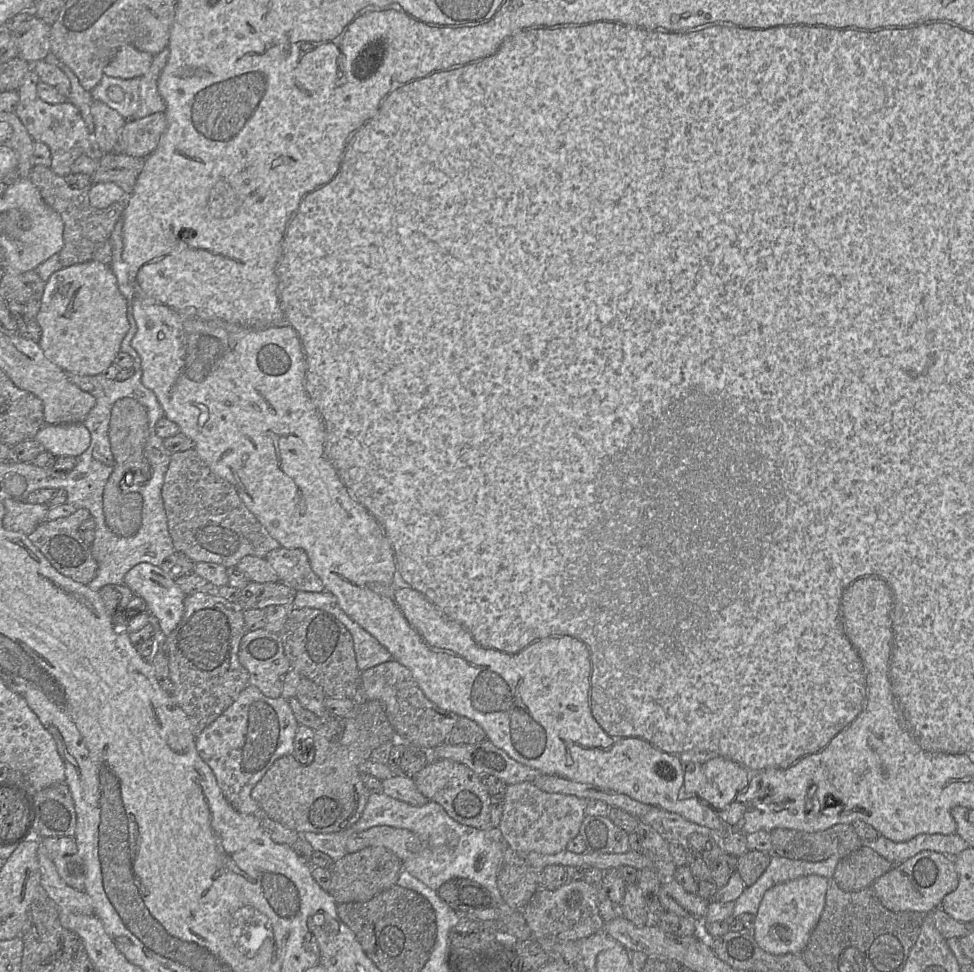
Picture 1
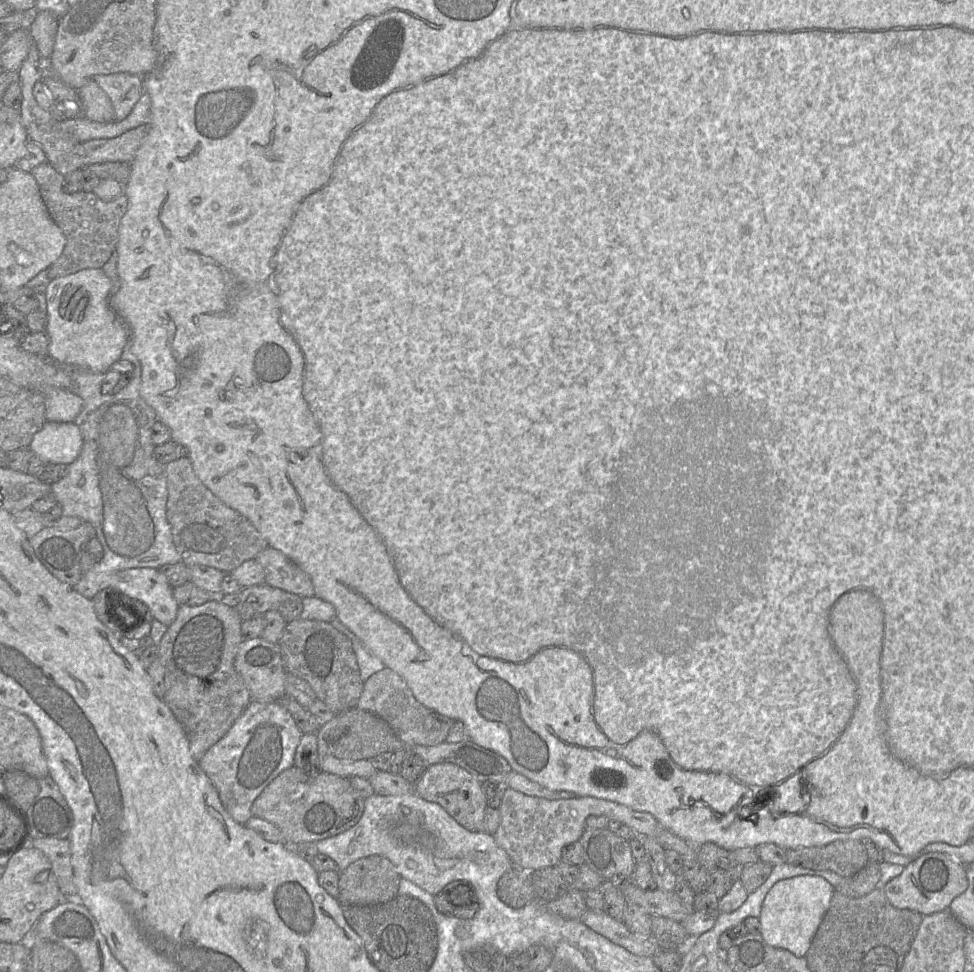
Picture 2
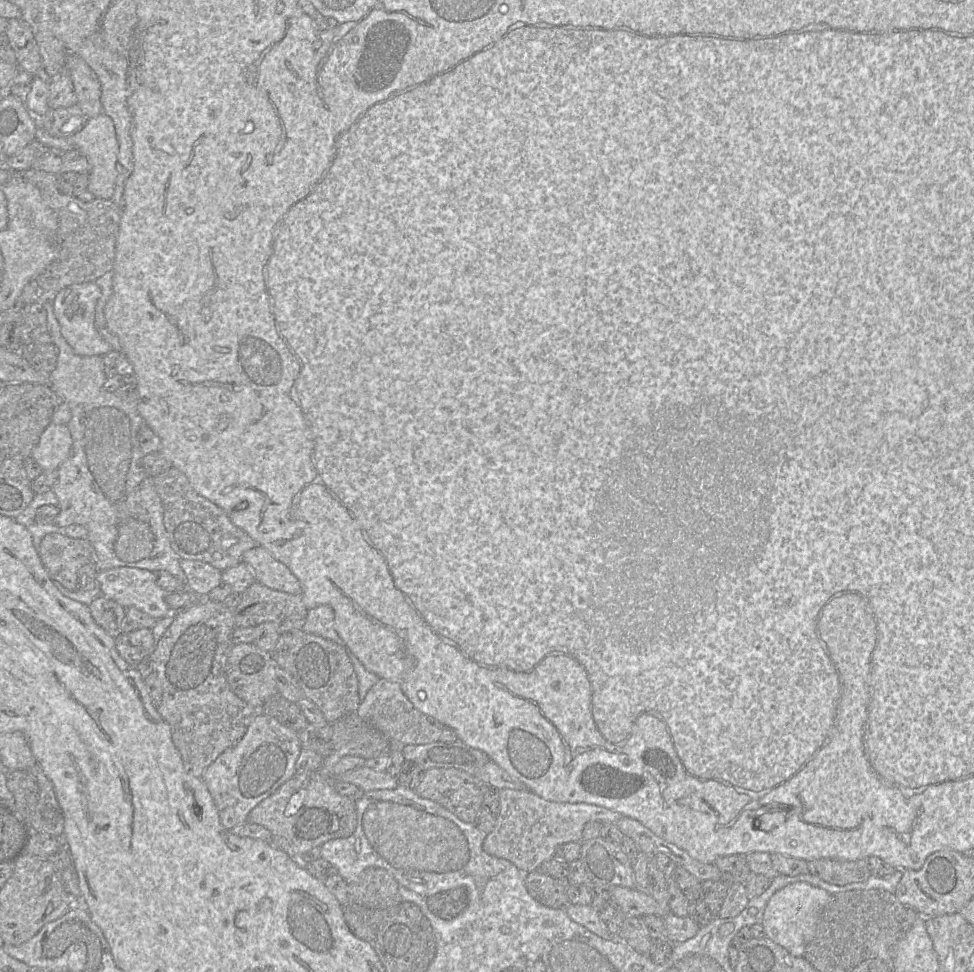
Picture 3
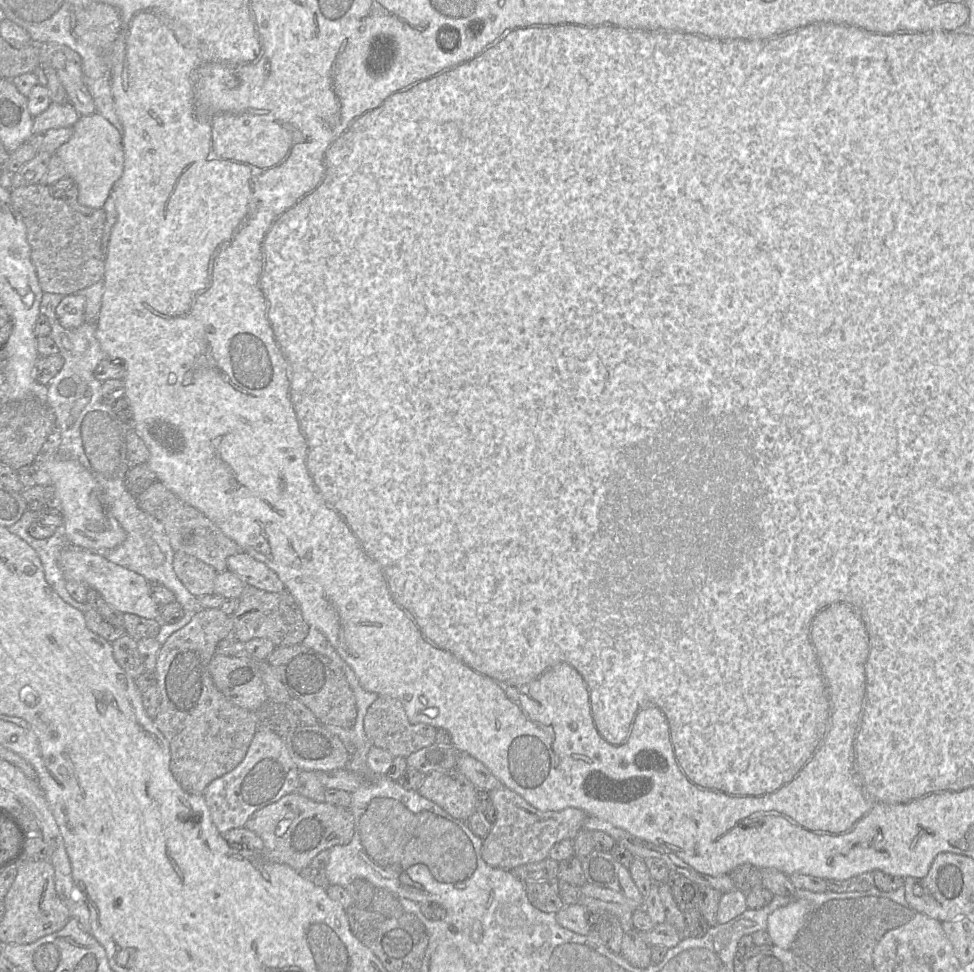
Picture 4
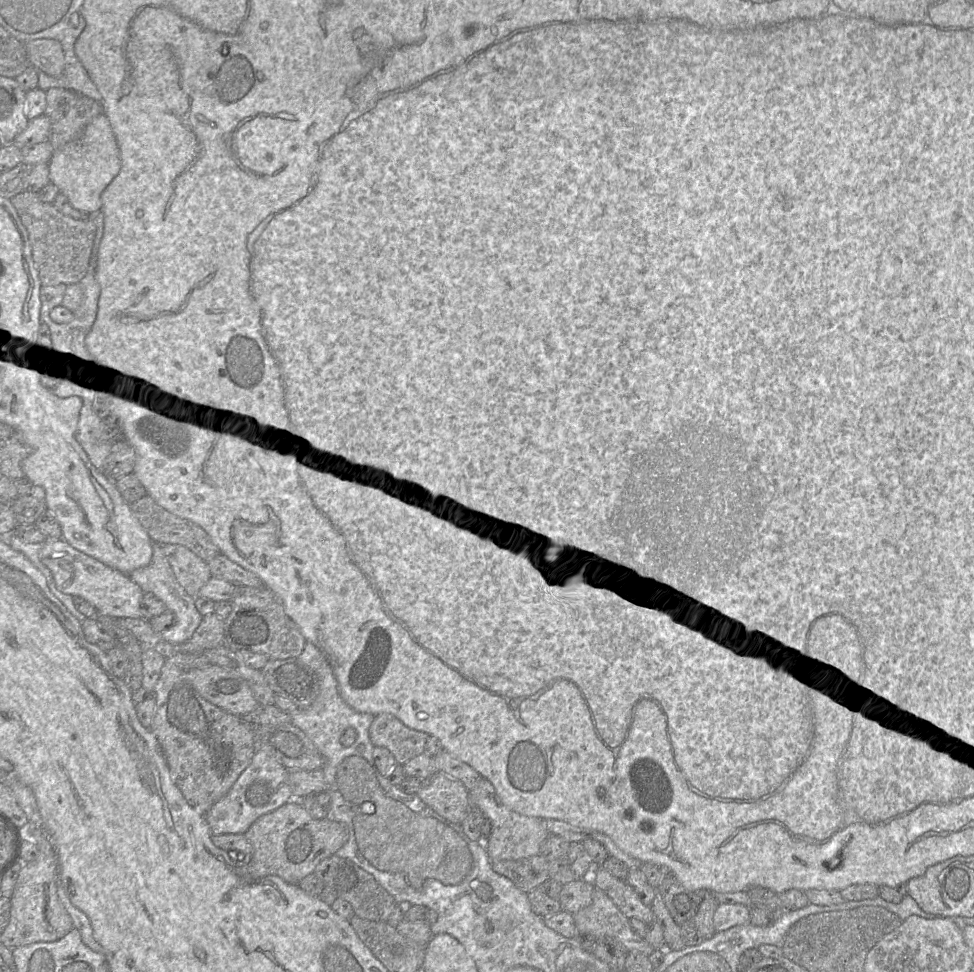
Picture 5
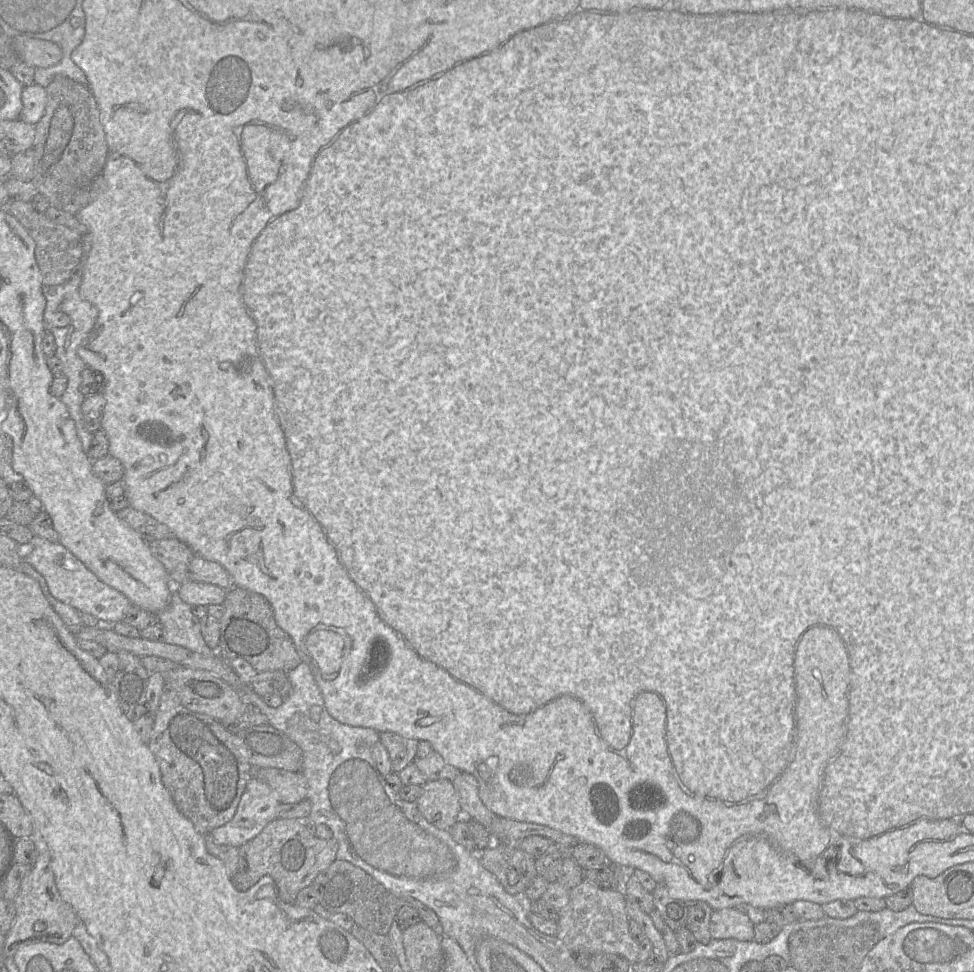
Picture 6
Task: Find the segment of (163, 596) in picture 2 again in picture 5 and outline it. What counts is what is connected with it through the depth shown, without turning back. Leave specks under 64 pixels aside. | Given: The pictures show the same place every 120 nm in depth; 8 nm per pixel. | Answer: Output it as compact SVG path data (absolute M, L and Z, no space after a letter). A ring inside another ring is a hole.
M62 538L44 541L40 559L51 571L60 592L85 599L94 606L98 614L114 618L141 617L141 601L144 592L129 575L75 549Z

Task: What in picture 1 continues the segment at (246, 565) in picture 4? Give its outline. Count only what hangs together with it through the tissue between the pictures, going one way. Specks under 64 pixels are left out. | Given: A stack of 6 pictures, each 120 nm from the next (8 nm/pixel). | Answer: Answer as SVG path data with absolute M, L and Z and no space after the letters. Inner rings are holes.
M279 547L265 556L278 581L296 591L322 592L325 587L303 549Z

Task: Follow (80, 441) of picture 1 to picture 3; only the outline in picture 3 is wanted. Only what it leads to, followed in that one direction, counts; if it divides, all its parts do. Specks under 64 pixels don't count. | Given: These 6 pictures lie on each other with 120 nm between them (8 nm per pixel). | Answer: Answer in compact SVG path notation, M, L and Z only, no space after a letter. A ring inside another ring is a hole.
M50 423L31 452L31 458L43 471L58 470L70 456L72 437L67 424Z

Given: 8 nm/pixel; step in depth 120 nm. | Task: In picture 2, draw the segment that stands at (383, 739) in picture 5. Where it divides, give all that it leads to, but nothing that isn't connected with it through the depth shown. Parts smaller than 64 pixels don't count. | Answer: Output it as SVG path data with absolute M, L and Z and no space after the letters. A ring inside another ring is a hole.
M388 667L372 674L364 682L363 691L356 707L371 712L387 722L405 747L436 746L445 742L447 734L455 722L420 703L407 682Z

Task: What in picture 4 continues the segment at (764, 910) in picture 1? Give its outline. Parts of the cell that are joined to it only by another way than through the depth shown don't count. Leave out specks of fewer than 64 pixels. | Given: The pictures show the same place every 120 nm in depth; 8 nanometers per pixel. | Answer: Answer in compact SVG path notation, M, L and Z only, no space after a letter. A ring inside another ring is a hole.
M796 900L773 911L768 917L766 928L772 944L790 950L799 930L817 907L807 900Z

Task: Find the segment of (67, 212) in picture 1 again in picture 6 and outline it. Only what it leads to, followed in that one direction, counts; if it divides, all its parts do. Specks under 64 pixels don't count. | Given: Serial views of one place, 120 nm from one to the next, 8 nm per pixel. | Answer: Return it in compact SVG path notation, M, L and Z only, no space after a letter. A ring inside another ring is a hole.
M10 201L6 209L25 227L35 241L35 258L42 284L64 285L75 273L83 254L81 235L64 225L50 220L44 213L37 212L31 202Z

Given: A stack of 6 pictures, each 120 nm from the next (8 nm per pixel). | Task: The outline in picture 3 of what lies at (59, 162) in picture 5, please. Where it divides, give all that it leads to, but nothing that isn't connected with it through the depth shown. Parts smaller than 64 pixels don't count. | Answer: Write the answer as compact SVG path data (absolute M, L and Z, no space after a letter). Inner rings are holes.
M104 113L95 118L89 118L78 133L68 138L73 138L75 149L79 150L88 160L88 191L95 198L111 200L117 178L116 164L118 159L118 142L111 118Z

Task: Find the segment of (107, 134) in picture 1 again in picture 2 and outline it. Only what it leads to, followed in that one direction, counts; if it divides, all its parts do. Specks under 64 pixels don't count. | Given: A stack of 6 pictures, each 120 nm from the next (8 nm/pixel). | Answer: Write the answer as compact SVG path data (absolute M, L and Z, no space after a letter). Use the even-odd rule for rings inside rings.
M89 79L78 90L79 98L88 119L98 123L114 121L114 109L106 93L93 79Z

